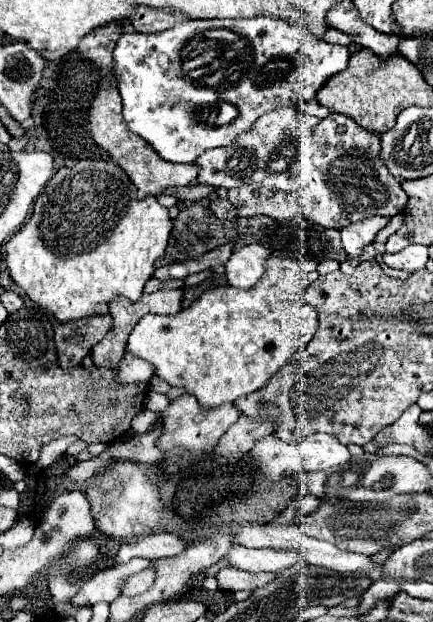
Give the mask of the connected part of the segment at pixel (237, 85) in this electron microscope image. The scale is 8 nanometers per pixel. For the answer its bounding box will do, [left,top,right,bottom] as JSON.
[114,16,350,164]

